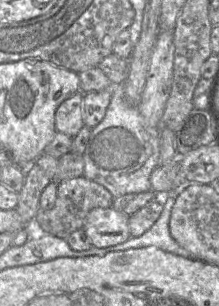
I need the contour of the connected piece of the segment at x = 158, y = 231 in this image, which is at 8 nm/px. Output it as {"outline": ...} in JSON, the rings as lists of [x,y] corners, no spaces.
{"outline":[[[170,193],[158,197],[162,199],[163,211],[154,225],[139,237],[130,237],[126,242],[102,248],[100,251],[124,251],[133,248],[155,246],[166,252],[192,258],[191,254],[182,248],[171,236],[169,229],[170,215],[176,201],[176,193]]]}

